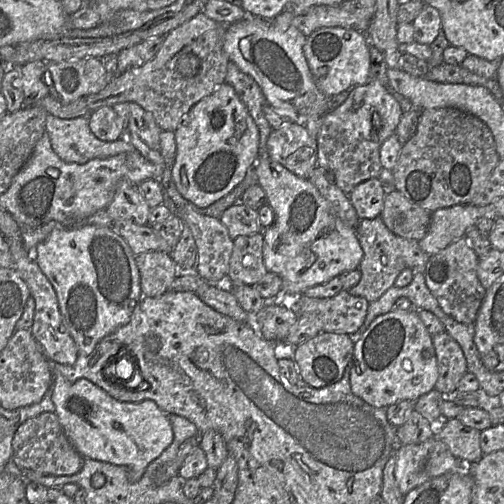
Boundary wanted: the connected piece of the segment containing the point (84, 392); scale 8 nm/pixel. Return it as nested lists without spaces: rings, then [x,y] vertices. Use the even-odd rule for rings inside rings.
[[[52,372],[52,386],[55,414],[77,452],[84,458],[128,467],[128,478],[131,482],[138,481],[148,465],[158,458],[173,441],[173,429],[168,414],[150,399],[141,402],[118,401],[85,378],[71,382],[59,372]]]

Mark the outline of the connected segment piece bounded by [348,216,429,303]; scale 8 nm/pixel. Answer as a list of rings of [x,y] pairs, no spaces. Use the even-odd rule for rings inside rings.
[[[380,216],[374,219],[362,219],[356,227],[356,235],[363,250],[363,257],[358,269],[361,279],[348,292],[352,296],[363,297],[369,303],[378,300],[388,289],[394,286],[397,277],[405,268],[415,273],[423,273],[429,259],[418,241],[405,239],[392,233]]]

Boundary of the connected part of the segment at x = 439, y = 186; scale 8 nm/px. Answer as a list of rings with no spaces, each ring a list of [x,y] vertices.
[[[453,107],[424,109],[415,134],[402,146],[391,170],[393,188],[429,212],[469,204],[499,160],[493,135],[479,118]]]

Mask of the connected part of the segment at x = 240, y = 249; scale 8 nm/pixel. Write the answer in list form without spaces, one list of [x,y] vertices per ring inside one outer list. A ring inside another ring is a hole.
[[[263,232],[239,236],[234,240],[228,271],[228,279],[233,284],[253,286],[267,274],[263,241]]]

